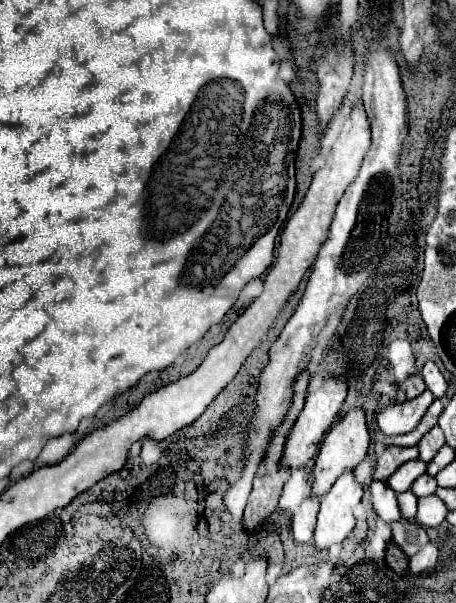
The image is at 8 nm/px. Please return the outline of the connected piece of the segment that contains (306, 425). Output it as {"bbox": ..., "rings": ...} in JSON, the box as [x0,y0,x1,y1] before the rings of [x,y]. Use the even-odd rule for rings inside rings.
{"bbox":[281,376,347,468],"rings":[[[329,376],[323,380],[321,388],[317,388],[315,392],[309,392],[309,396],[305,400],[305,408],[299,412],[299,418],[297,418],[297,422],[289,434],[289,440],[285,444],[285,452],[281,458],[283,466],[297,468],[297,466],[307,466],[309,460],[313,460],[325,432],[331,428],[335,416],[339,414],[339,410],[345,402],[345,396],[347,396],[347,380],[343,376]]]}

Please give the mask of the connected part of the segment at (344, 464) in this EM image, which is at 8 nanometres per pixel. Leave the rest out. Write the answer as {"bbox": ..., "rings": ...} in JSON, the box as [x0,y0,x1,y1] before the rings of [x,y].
{"bbox":[313,408,371,496],"rings":[[[351,408],[339,424],[335,424],[329,434],[325,436],[321,448],[319,448],[319,456],[315,460],[315,482],[313,482],[313,494],[315,496],[323,496],[333,484],[335,480],[341,476],[343,470],[353,470],[359,462],[365,460],[367,450],[371,444],[371,434],[365,422],[365,410],[363,408]]]}

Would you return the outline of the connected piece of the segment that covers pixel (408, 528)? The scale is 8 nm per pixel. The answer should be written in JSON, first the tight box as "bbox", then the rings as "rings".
{"bbox":[391,520,429,556],"rings":[[[409,520],[391,522],[391,532],[393,532],[393,542],[407,556],[413,556],[423,544],[429,542],[429,538],[425,534],[425,528],[419,526],[417,522],[409,522]]]}

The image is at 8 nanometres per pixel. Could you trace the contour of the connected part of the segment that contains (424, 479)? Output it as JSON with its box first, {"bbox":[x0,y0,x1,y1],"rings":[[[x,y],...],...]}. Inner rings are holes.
{"bbox":[411,474,437,498],"rings":[[[423,474],[415,480],[415,484],[411,486],[411,492],[417,496],[417,498],[423,498],[423,496],[431,496],[433,492],[437,490],[437,482],[433,476],[429,474]]]}

